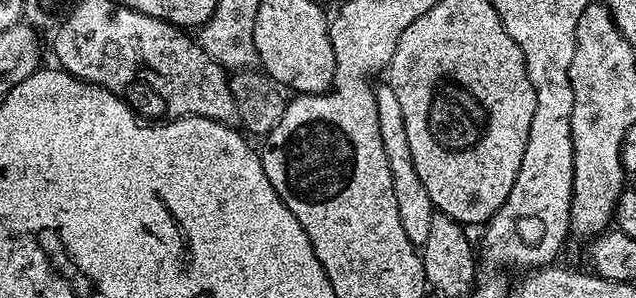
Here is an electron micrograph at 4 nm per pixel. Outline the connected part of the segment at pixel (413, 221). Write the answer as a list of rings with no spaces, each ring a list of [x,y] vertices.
[[[383,83],[383,86],[375,89],[375,118],[377,131],[381,131],[381,143],[385,146],[385,156],[389,159],[389,172],[393,175],[393,196],[397,198],[397,215],[401,215],[401,227],[405,227],[405,235],[409,235],[409,243],[422,247],[429,236],[431,217],[437,210],[425,187],[421,187],[417,167],[413,167],[409,139],[405,139],[405,115],[401,115],[401,102],[397,95],[393,95],[390,84]]]

